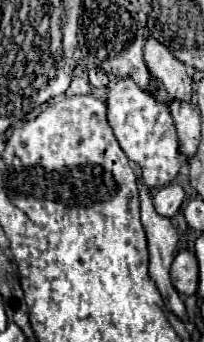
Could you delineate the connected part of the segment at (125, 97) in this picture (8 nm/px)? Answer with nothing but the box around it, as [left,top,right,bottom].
[108,78,186,188]

